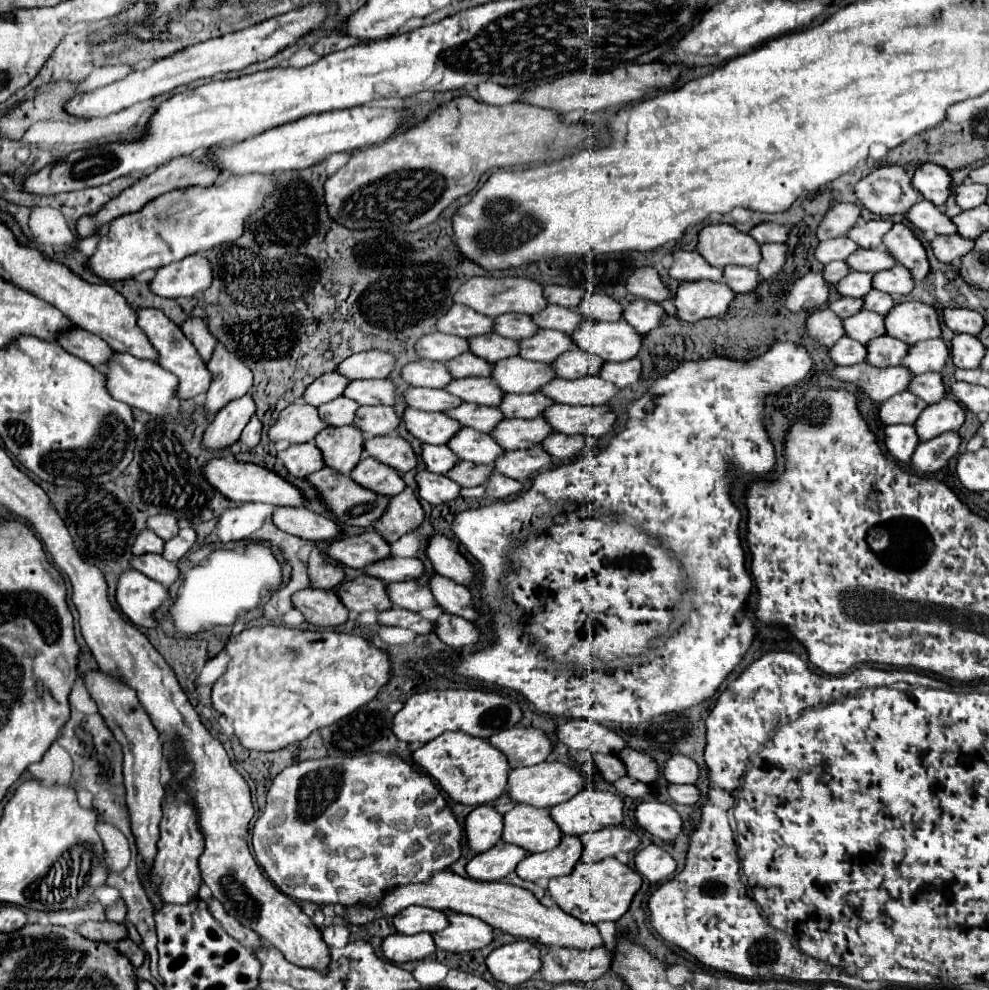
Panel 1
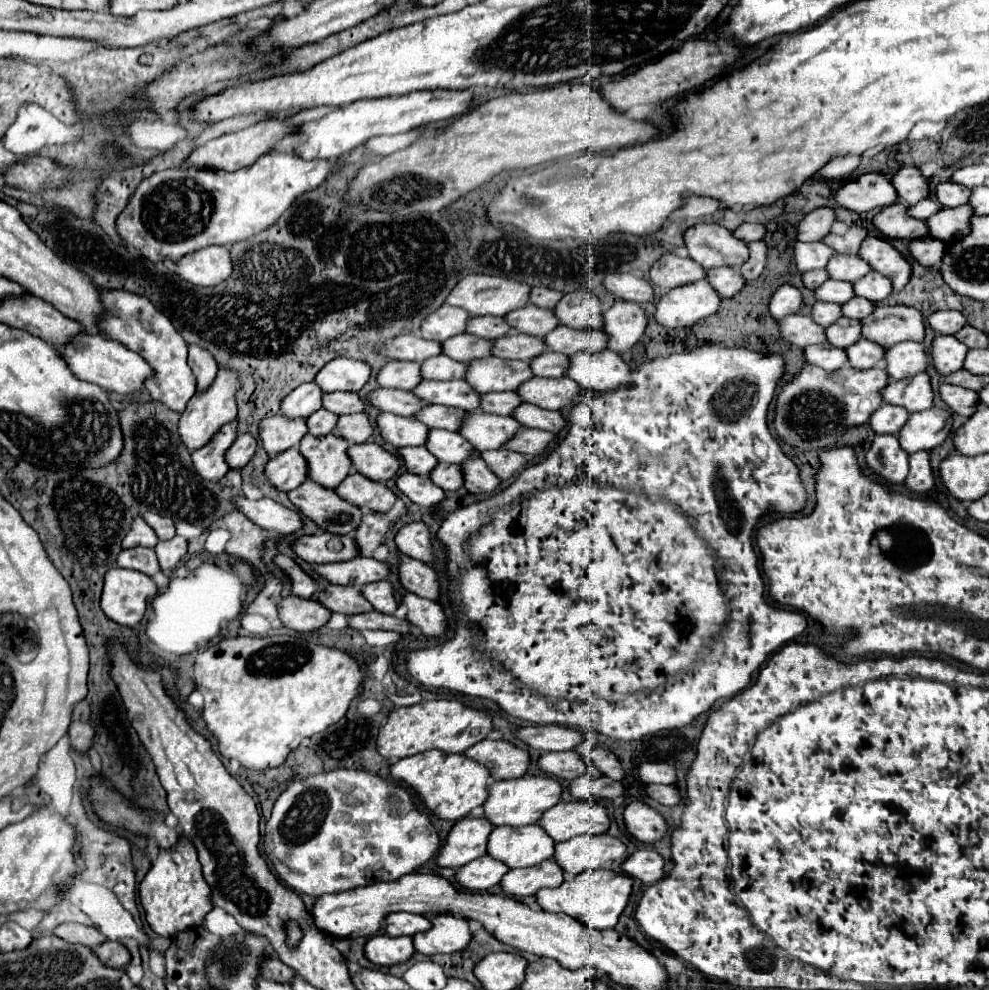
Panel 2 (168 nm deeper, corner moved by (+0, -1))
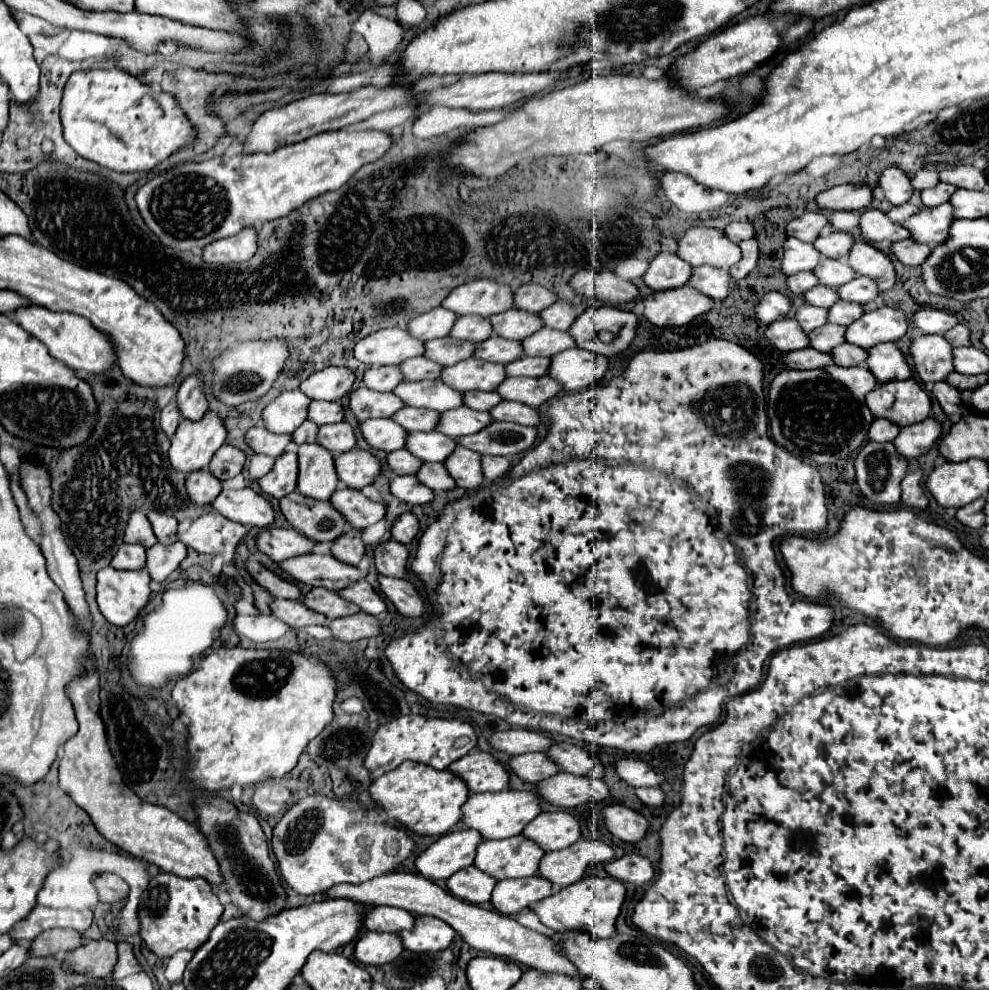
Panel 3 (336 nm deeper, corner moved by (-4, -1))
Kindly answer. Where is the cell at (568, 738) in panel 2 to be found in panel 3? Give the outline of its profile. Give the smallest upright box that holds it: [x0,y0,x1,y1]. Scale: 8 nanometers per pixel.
[490,729,554,755]

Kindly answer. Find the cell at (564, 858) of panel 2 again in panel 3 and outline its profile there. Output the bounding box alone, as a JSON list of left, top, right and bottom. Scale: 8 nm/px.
[538,839,614,889]

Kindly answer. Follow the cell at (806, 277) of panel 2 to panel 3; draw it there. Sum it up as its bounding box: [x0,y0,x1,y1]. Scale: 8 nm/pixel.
[788,271,818,295]

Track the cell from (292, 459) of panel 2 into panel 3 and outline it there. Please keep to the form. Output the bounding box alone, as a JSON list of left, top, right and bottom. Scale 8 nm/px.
[258,449,298,499]

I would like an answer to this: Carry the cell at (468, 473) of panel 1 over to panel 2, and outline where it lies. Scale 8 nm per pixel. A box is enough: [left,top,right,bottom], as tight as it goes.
[430,463,464,491]

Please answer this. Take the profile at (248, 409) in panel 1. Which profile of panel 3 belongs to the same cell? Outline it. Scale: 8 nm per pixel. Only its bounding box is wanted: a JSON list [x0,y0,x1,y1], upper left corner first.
[186,469,222,505]

